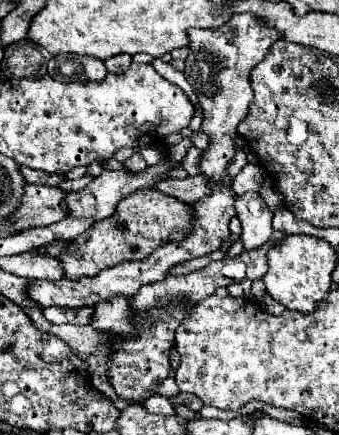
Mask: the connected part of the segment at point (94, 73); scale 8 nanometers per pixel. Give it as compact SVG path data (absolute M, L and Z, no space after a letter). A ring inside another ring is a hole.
M60 53L50 59L48 75L56 81L104 81L106 65L102 59L88 55Z

